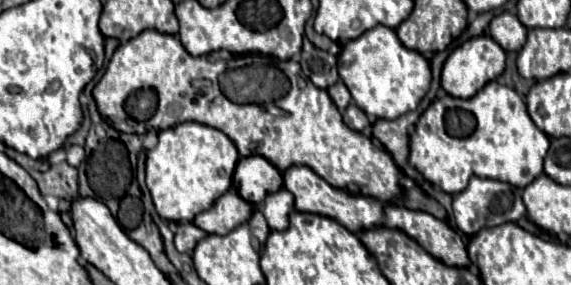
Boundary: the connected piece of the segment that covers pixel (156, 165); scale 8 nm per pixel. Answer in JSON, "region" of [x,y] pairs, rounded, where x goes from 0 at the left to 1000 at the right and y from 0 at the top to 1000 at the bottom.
{"region":[[[327,425],[278,467],[278,502],[257,537],[257,663],[282,768],[338,775],[338,761],[373,719],[373,705],[405,663],[408,593],[419,537],[408,495],[356,432]]]}

